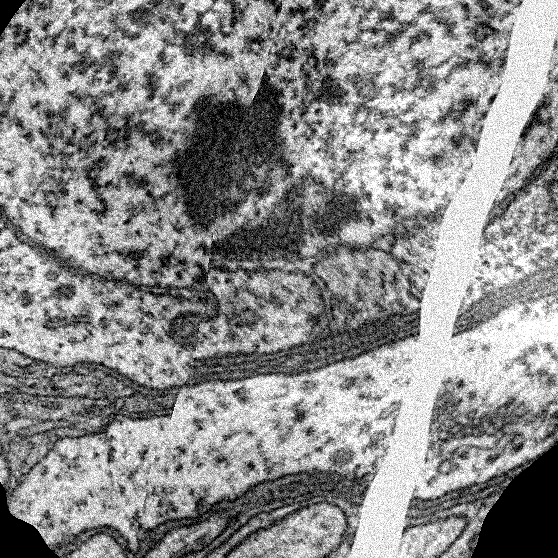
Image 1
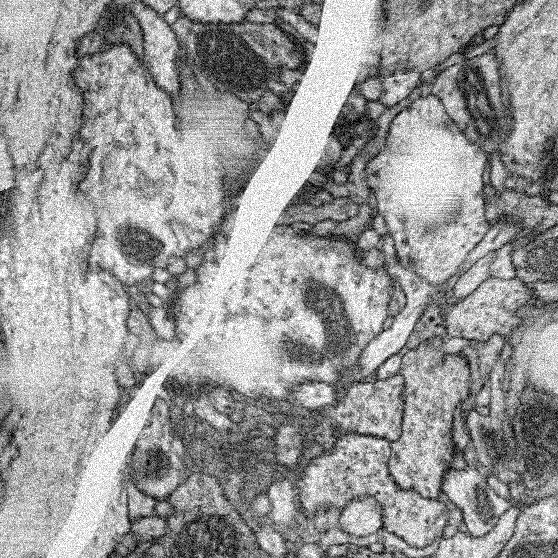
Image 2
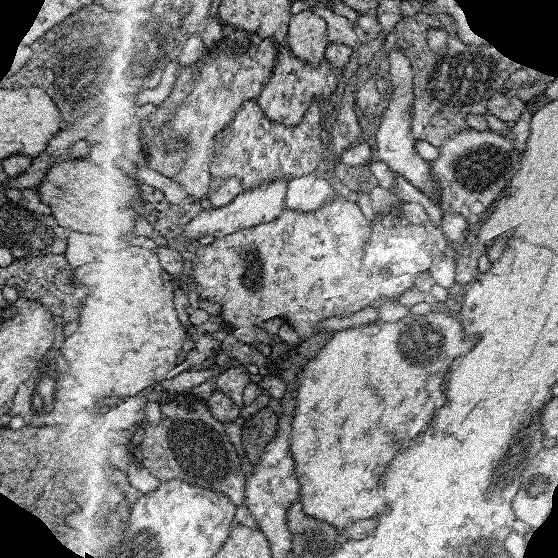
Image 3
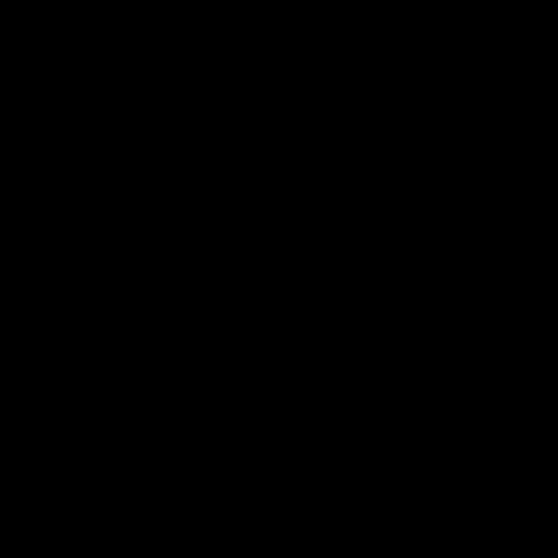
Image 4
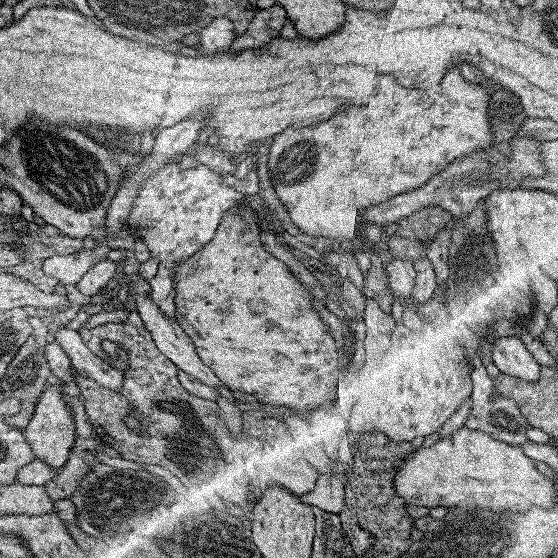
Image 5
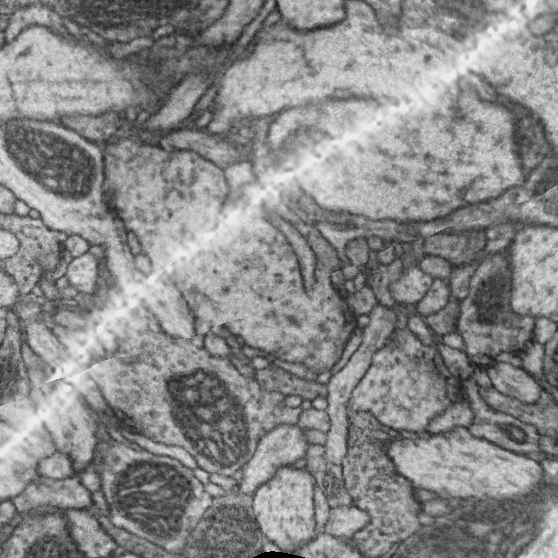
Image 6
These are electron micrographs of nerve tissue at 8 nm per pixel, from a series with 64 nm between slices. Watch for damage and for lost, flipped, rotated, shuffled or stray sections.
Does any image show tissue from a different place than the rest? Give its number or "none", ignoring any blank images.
1

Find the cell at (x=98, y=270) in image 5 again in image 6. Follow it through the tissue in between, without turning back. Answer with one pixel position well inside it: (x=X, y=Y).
(x=83, y=272)

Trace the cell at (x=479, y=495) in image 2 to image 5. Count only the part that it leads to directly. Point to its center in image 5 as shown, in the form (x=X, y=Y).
(x=36, y=474)

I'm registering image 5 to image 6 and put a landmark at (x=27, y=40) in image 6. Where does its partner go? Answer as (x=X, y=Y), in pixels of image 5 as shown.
(x=35, y=25)

